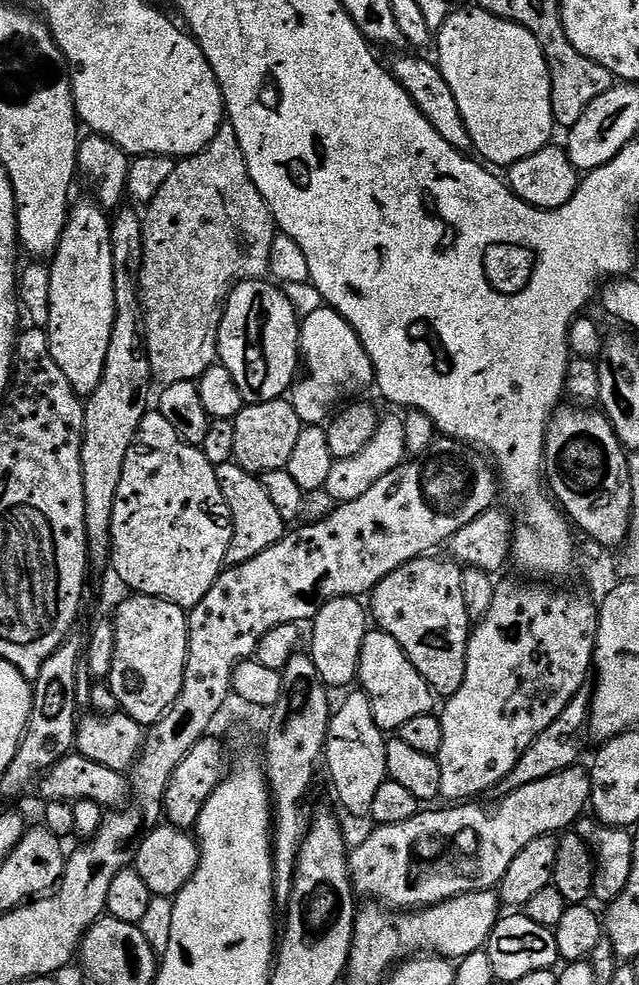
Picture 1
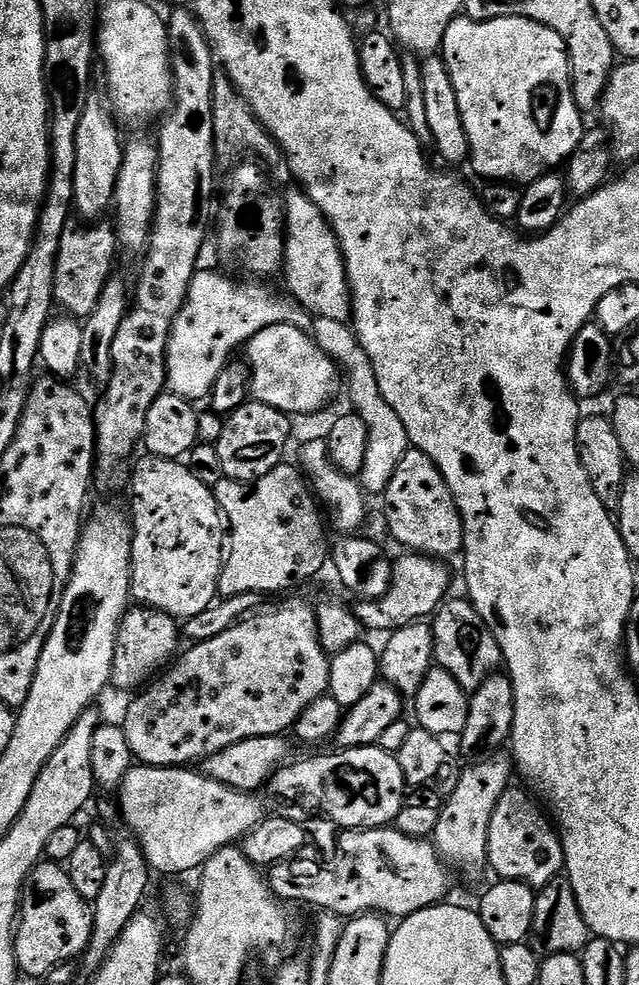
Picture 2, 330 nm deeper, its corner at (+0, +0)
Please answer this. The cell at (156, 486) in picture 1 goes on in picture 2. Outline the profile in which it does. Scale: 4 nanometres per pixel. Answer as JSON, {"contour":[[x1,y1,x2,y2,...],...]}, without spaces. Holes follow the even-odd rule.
{"contour":[[145,455,145,460,137,459,136,473,132,476,132,508,130,507,130,523,132,526,132,590,131,599,137,605,156,608,174,617,178,622,186,622,194,618,194,614,202,614,217,599,220,590,220,571,224,569,226,559,226,524,222,519,220,503,216,500,213,489,207,488,194,474,190,474,187,463,180,460,167,460,161,456]]}

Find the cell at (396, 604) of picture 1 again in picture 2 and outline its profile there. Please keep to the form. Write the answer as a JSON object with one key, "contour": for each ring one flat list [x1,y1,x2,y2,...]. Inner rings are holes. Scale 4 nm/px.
{"contour":[[445,599,430,620,432,629,432,655,435,663,445,668,460,683,464,691,471,694,479,690,482,682,501,667,500,647,484,619,478,614,471,600]]}

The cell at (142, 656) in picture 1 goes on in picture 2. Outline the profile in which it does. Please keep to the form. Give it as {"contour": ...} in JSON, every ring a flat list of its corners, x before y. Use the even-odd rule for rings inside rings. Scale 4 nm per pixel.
{"contour":[[147,606,129,607,116,631,110,684,131,690,143,689,177,655,176,647,180,640,182,641,181,625,170,614]]}

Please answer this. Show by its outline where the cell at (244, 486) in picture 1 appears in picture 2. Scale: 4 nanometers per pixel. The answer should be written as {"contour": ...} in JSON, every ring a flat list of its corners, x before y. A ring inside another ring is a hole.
{"contour":[[281,462,274,470,270,470,270,474,266,474,260,480,255,482,245,482,242,480,225,479,218,482,214,489,216,500,220,503,220,510,223,519,226,521,227,527,230,529,230,547,226,552,224,569,220,571,220,590,219,595,227,598,229,596,237,596,238,594,258,594,260,597,267,597,267,592,288,592,291,588,296,588,299,584,304,584,307,580,312,580,320,571,323,570,324,564,330,560,330,540,324,537,324,524,326,528,326,520,322,515,321,505,318,503,305,475,300,471,299,467,288,465,288,462]]}

